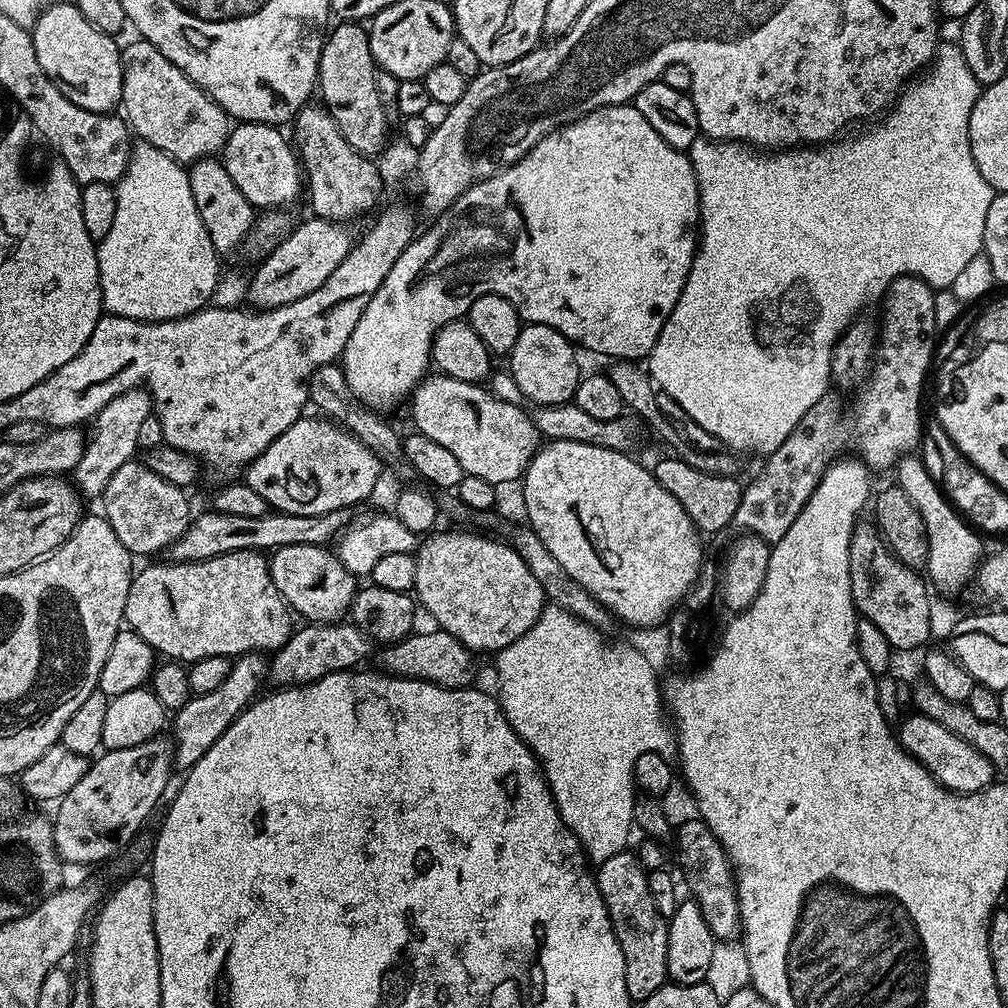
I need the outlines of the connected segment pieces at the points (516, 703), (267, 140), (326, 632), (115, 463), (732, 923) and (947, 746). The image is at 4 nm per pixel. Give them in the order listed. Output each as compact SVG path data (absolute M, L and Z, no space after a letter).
M549 603L542 610L538 622L534 622L534 626L530 626L530 630L526 630L526 634L522 634L522 638L510 642L510 646L506 646L494 656L496 684L500 687L500 692L498 691L500 709L506 714L510 726L518 734L518 738L526 741L528 748L540 761L544 779L548 782L548 789L552 791L552 797L562 822L566 822L568 829L576 835L578 842L584 847L584 855L596 866L606 862L606 858L614 858L614 854L625 851L629 847L628 835L634 832L632 815L634 814L634 802L638 795L634 778L634 762L638 762L638 754L667 753L674 744L674 736L669 731L670 724L666 719L666 708L662 703L662 680L661 677L656 677L655 666L638 649L631 648L628 644L603 644L600 641L600 635L601 633L591 624L585 624L583 620L562 610L557 604Z
M240 122L229 131L222 149L226 174L257 210L284 210L302 196L302 165L290 140L288 145L280 132L274 124Z
M351 622L335 624L307 623L293 631L291 638L273 653L268 664L268 678L277 687L295 687L308 684L326 674L355 669L362 660L373 653L374 646L360 628Z
M128 386L123 392L117 392L104 404L104 409L96 416L96 425L92 428L92 436L87 437L84 453L76 466L74 484L81 497L103 497L106 482L114 478L118 466L133 459L138 452L138 433L142 421L153 415L152 394L144 386Z
M699 818L684 820L674 832L676 848L680 851L680 868L684 871L684 880L688 883L691 899L696 901L706 918L706 926L716 936L717 941L732 940L741 935L740 896L736 893L736 873L728 860L726 850L714 838L714 834Z
M911 714L898 724L900 747L909 752L917 762L950 792L981 792L994 780L994 769L986 754L978 754L970 742L962 742L958 734L950 734L946 726L919 714Z

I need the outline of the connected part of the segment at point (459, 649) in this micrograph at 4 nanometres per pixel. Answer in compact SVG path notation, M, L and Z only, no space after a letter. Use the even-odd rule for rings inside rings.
M431 630L432 632L413 631L405 640L397 640L394 644L381 647L375 653L375 667L379 671L398 676L402 680L425 680L443 688L467 688L475 685L477 657L458 638L448 632Z

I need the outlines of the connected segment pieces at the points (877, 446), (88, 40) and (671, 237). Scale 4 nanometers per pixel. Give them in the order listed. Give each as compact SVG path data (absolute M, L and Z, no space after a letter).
M900 276L898 279L893 280L888 286L887 292L882 297L882 305L884 309L880 312L880 320L878 319L878 343L876 346L876 355L874 357L874 363L870 369L870 375L863 381L862 386L864 389L856 396L856 405L852 408L852 417L849 418L846 413L840 409L838 401L832 397L832 394L825 394L821 400L812 406L810 410L806 412L805 417L802 418L802 422L798 422L798 426L794 426L794 430L790 430L790 438L786 438L786 442L782 442L782 446L778 446L778 450L774 450L763 461L764 464L760 468L760 473L753 478L749 484L743 485L740 493L740 501L738 502L738 510L734 510L734 518L731 522L733 529L740 534L747 534L750 536L757 536L763 540L768 541L769 545L773 545L779 542L782 538L782 534L786 534L786 530L790 530L790 526L794 523L794 518L798 518L798 514L802 514L802 506L806 506L806 502L810 498L810 494L814 494L814 490L818 486L818 482L822 478L824 471L828 469L828 465L833 460L837 459L848 447L852 447L857 457L863 460L868 465L869 469L876 470L876 468L888 468L891 469L895 466L902 456L915 453L916 443L920 440L920 395L924 392L924 379L928 376L928 367L932 364L932 352L934 356L934 337L937 335L938 329L935 324L934 318L934 300L936 292L932 289L925 280L919 280L917 276Z
M49 3L30 29L34 42L34 54L38 54L38 66L82 110L111 113L121 107L122 55L121 45L115 44L109 33L98 30L86 22L75 3Z
M631 103L615 104L594 110L589 116L583 116L581 120L551 132L521 160L470 186L445 212L439 213L433 220L436 221L425 232L423 229L422 234L417 235L410 246L406 246L406 250L402 250L398 262L394 262L390 274L386 274L382 281L382 286L374 290L374 298L366 302L366 310L362 310L358 326L354 326L354 334L346 338L342 357L346 382L356 400L371 409L392 408L399 400L405 401L429 375L432 364L432 339L435 338L438 329L452 320L467 317L473 302L486 294L504 296L506 302L516 307L521 321L550 326L579 347L588 347L599 354L606 354L613 361L643 361L652 353L654 342L658 342L658 334L662 334L662 326L666 326L666 318L670 318L670 310L674 310L682 294L682 286L686 286L692 260L696 257L700 226L700 191L687 151L665 142L662 134L658 134L658 130L654 130L654 126L650 126L650 122L646 122L646 118L642 118L642 114L638 114L638 110Z

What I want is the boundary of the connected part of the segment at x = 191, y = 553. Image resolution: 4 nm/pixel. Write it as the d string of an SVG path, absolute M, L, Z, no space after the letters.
M346 508L317 516L299 516L272 510L258 518L242 518L238 514L222 514L205 510L197 520L195 517L189 523L182 538L178 538L172 543L170 555L172 555L173 561L191 562L209 560L215 556L230 554L238 550L268 554L282 546L302 546L303 544L328 546L353 523L354 516L352 515L353 513Z

